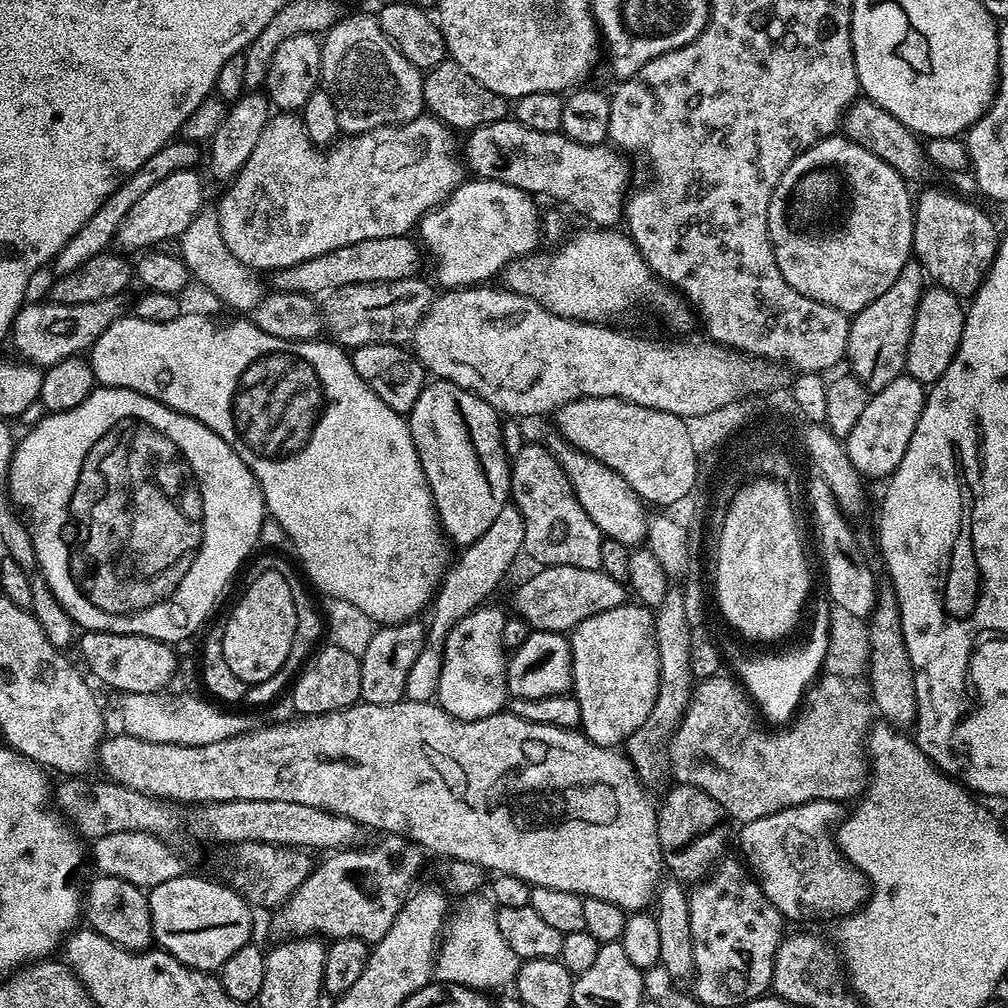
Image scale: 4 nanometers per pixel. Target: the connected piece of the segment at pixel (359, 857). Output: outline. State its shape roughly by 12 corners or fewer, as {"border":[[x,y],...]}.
{"border":[[419,844],[333,851],[276,916],[284,938],[378,943],[413,891]]}

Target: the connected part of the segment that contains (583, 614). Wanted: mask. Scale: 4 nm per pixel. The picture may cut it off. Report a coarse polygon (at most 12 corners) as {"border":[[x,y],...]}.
{"border":[[549,564],[521,582],[515,615],[571,633],[630,596],[599,568]]}

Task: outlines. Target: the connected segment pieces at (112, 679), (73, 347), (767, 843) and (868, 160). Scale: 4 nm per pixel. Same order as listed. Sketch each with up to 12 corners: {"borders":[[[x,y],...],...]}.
{"borders":[[[78,636],[83,667],[116,694],[160,692],[176,676],[171,643]],[[121,297],[25,303],[10,344],[46,370],[122,315]],[[839,800],[749,820],[743,859],[785,921],[870,899],[833,829]],[[840,134],[828,224],[768,224],[778,270],[855,314],[913,255],[914,200],[895,169]]]}

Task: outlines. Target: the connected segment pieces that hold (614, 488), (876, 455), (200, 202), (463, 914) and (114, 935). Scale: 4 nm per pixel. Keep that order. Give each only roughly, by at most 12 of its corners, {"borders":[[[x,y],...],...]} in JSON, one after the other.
{"borders":[[[564,437],[546,440],[601,537],[645,543],[645,501]],[[901,374],[869,395],[846,437],[861,476],[891,477],[925,385]],[[196,170],[175,172],[134,202],[119,247],[180,237],[206,204]],[[465,899],[437,949],[439,983],[511,985],[520,958],[497,907]],[[97,875],[87,927],[131,952],[154,944],[145,889]]]}

